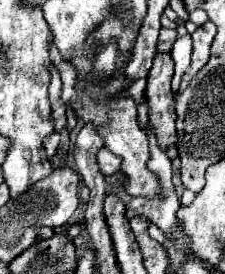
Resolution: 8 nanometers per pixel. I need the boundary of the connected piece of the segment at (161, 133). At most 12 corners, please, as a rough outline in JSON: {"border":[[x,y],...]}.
{"border":[[157,52],[147,76],[149,124],[177,156],[171,52]]}

